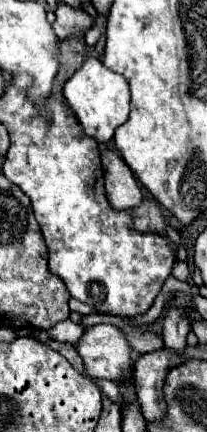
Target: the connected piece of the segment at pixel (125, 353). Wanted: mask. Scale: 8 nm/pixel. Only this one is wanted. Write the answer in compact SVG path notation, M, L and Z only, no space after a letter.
M115 325L87 327L77 341L77 353L85 363L85 371L95 379L109 379L115 383L129 381L135 349L129 345L127 335Z

